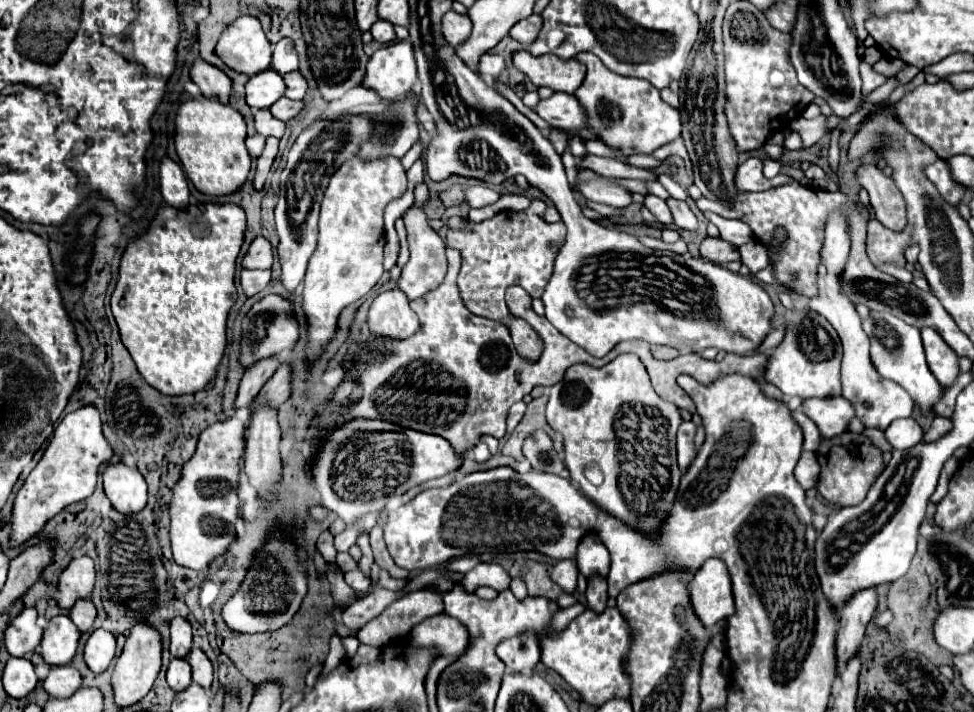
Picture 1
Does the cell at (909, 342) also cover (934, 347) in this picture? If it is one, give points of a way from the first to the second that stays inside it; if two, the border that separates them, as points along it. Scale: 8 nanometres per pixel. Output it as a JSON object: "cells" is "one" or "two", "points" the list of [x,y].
{"cells":"two","points":[[920,328],[927,365],[942,386]]}

